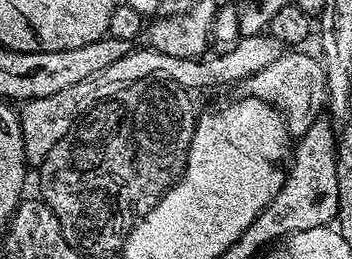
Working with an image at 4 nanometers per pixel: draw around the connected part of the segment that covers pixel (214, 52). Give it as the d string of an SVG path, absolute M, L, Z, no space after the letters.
M267 32L239 38L228 50L223 46L212 45L194 58L165 56L165 52L157 52L150 48L142 49L132 48L125 56L113 60L109 68L101 68L101 72L85 76L85 80L72 84L70 88L64 88L62 92L53 92L53 96L30 98L18 107L23 155L32 167L38 168L42 164L45 156L49 156L53 144L57 144L57 140L61 140L61 136L65 136L65 132L69 132L75 121L89 108L93 108L93 104L121 92L121 88L129 88L129 84L137 80L161 77L173 80L173 84L184 86L189 92L196 92L195 90L203 90L206 86L227 86L230 82L249 79L285 52L284 43L277 41Z

